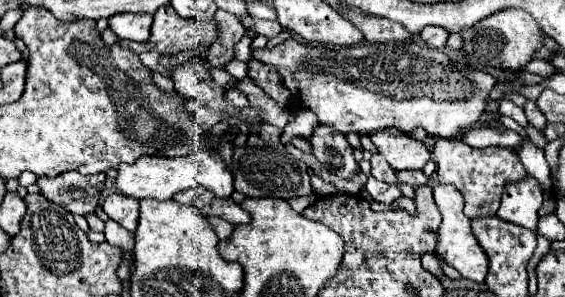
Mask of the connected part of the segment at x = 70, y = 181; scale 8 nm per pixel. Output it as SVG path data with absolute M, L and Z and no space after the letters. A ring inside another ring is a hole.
M66 171L64 175L52 179L38 179L38 187L42 195L54 203L66 207L72 215L94 213L98 205L100 193L104 189L106 173L96 175L80 175L78 171Z

